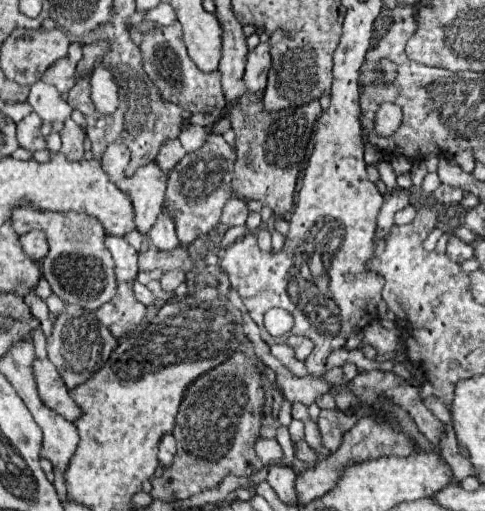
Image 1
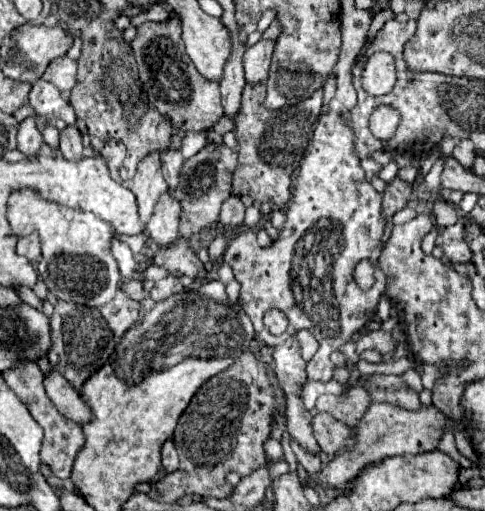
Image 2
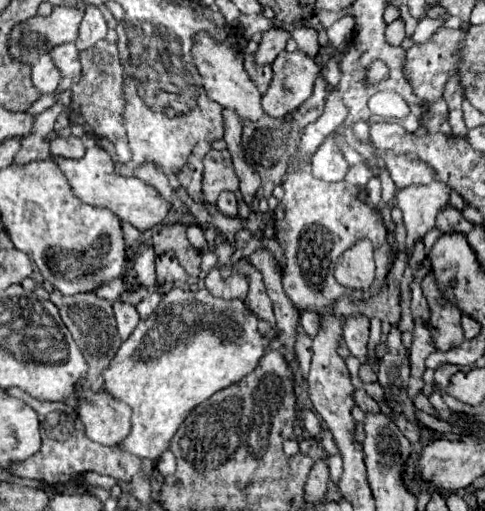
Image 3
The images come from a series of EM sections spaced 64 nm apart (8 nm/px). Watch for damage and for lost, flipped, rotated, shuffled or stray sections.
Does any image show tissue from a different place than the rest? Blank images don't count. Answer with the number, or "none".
none

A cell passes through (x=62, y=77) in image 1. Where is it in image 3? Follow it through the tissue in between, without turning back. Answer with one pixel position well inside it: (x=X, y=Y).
(x=67, y=57)

